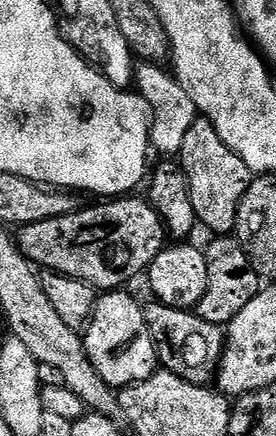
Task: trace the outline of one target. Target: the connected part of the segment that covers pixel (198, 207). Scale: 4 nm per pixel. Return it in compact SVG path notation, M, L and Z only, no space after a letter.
M198 118L190 130L186 130L186 139L182 141L182 150L178 153L178 163L188 179L197 221L203 227L205 224L212 234L231 233L236 226L242 198L254 179L246 162L242 162L242 158L238 158L238 154L234 154L234 150L230 150L222 138L218 138L218 130L214 130L209 120Z

